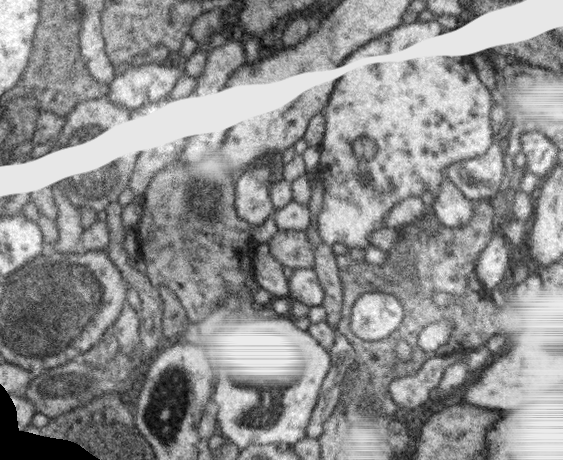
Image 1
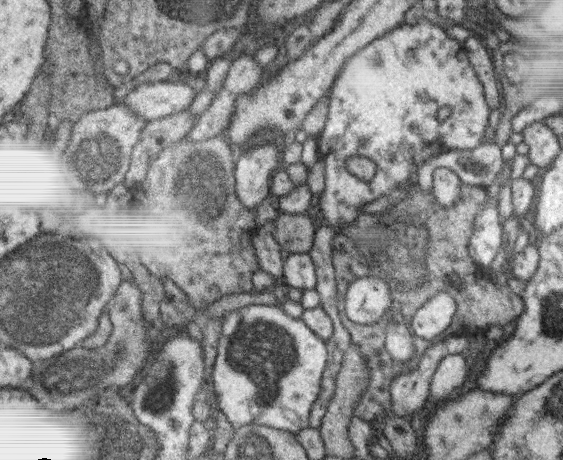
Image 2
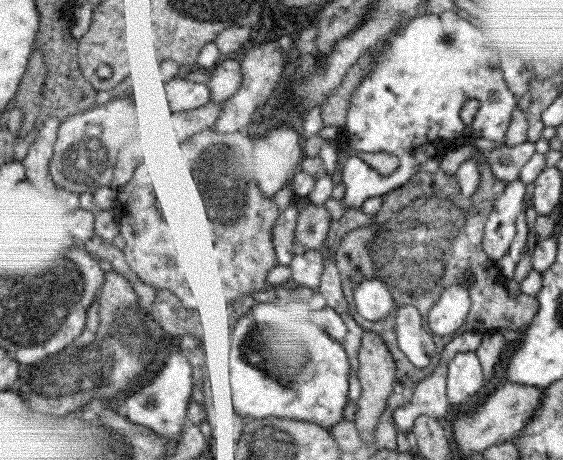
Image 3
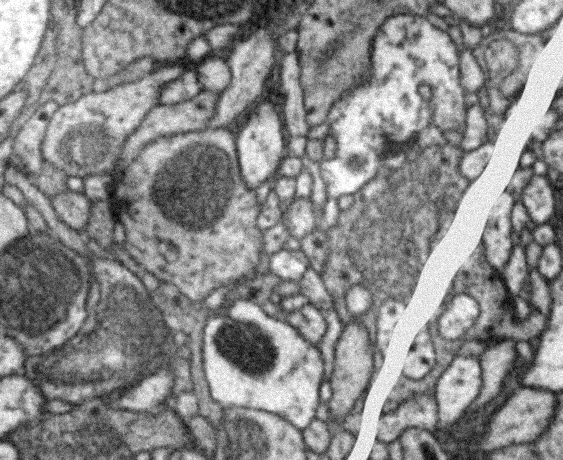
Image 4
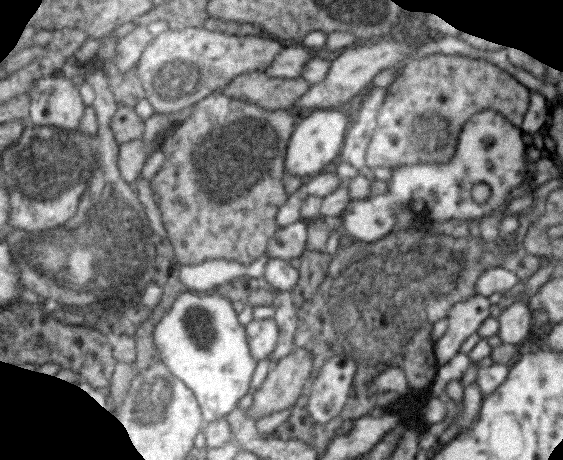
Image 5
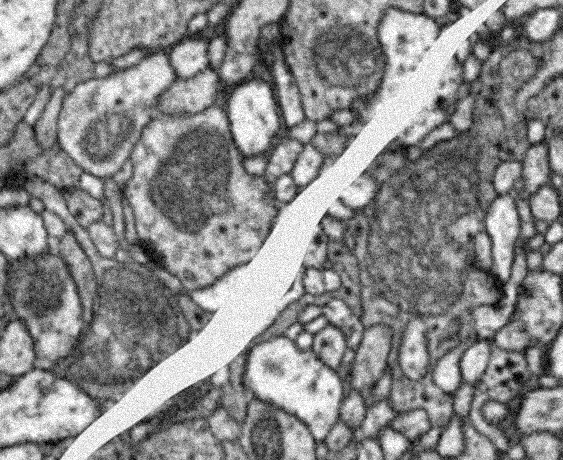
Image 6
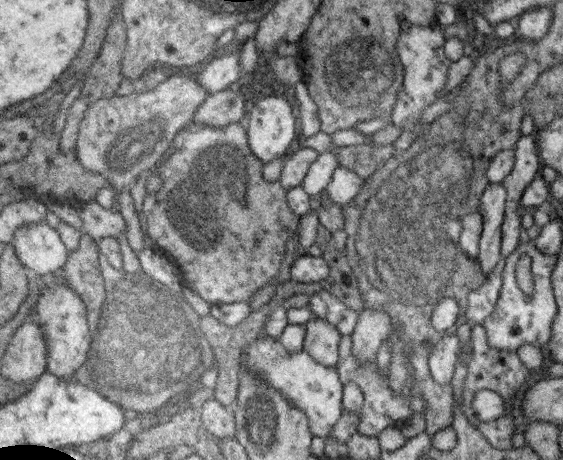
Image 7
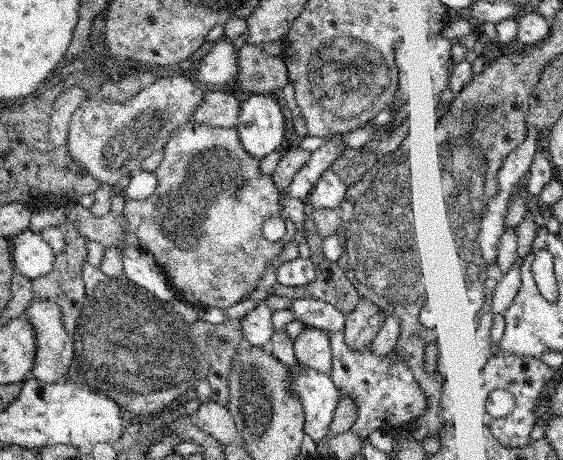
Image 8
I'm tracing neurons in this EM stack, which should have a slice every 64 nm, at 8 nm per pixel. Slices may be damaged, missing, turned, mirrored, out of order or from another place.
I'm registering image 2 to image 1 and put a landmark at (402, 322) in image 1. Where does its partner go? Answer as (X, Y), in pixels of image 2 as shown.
(397, 304)

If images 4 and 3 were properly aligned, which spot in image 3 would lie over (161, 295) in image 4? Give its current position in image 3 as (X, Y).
(167, 307)

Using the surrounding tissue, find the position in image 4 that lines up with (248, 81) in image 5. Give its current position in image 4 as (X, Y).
(168, 114)

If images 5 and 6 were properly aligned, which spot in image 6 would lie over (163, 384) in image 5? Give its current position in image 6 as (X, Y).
(265, 430)

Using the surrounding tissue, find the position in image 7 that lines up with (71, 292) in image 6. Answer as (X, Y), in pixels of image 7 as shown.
(80, 301)

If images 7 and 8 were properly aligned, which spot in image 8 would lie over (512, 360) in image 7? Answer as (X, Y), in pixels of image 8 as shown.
(528, 358)

